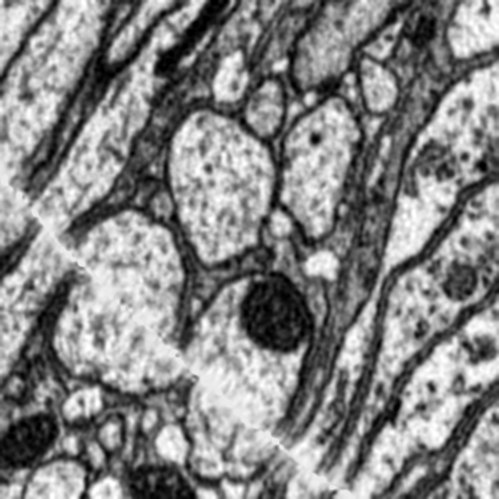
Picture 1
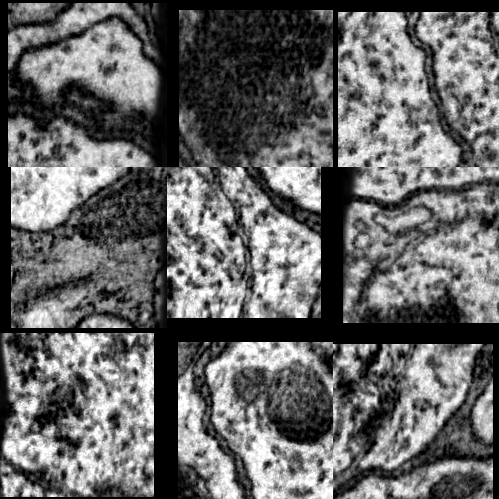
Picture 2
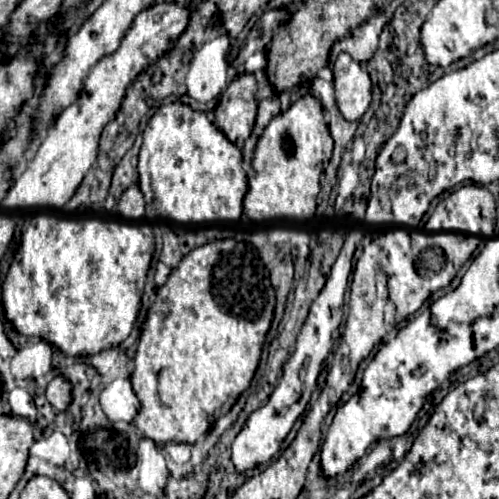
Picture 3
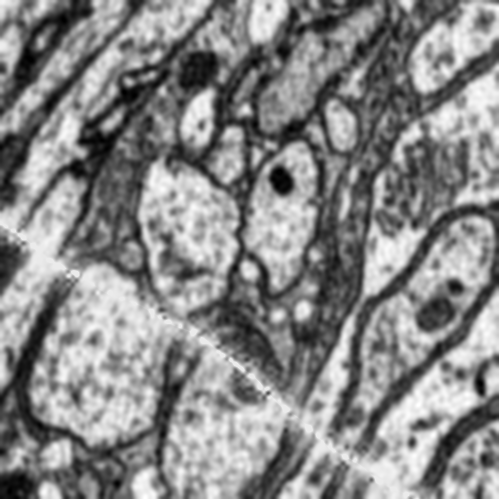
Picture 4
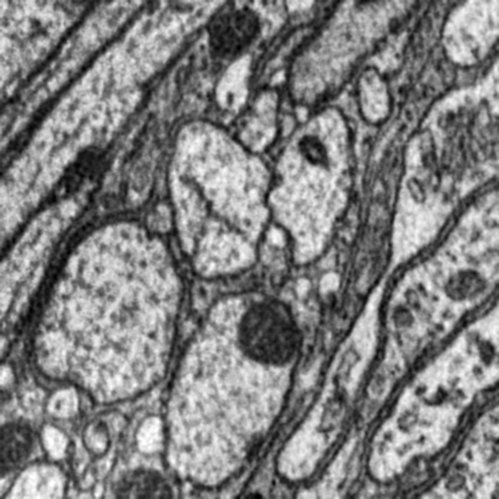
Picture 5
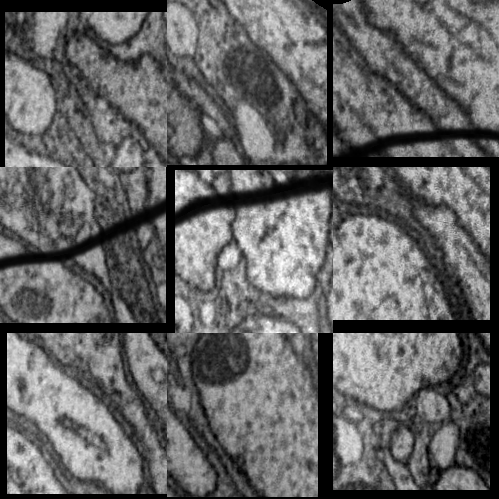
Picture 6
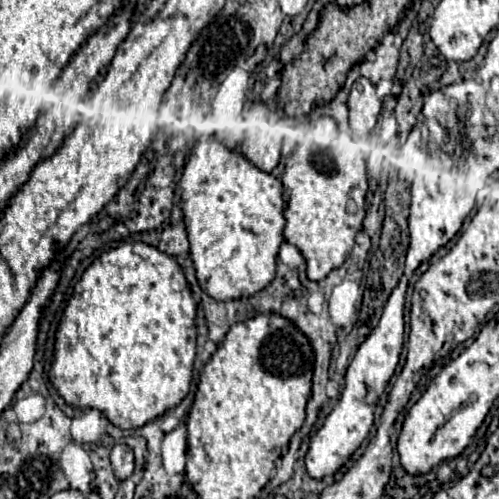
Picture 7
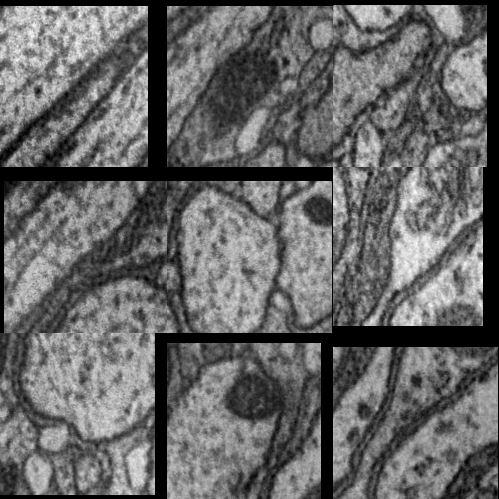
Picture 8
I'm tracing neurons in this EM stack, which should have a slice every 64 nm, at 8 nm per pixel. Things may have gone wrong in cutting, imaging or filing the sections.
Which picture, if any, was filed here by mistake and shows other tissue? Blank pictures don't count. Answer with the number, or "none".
2

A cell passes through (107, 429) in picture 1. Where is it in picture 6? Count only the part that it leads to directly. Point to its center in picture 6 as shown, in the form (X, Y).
(401, 442)

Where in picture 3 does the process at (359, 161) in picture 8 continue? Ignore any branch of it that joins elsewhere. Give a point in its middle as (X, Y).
(353, 91)

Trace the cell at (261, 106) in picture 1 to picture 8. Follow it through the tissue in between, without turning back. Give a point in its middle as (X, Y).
(261, 189)

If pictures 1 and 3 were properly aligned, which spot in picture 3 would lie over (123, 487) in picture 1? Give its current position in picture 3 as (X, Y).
(72, 444)

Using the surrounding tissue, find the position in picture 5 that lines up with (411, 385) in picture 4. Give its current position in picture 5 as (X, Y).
(438, 356)

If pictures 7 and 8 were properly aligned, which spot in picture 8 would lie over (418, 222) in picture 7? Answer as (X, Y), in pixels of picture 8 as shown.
(398, 255)

